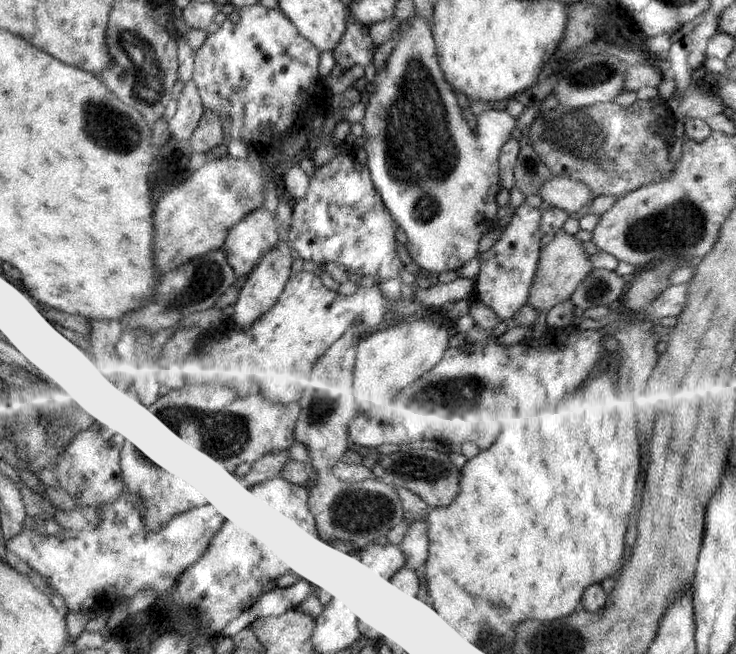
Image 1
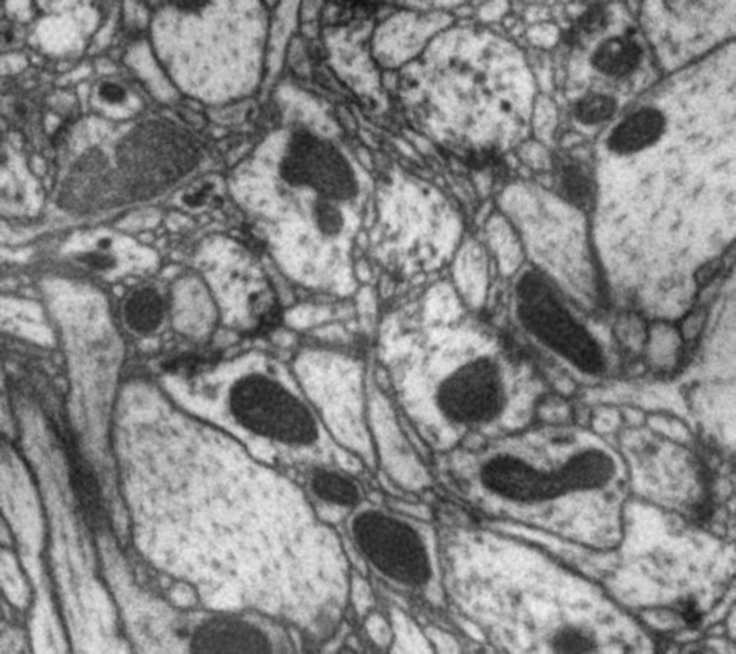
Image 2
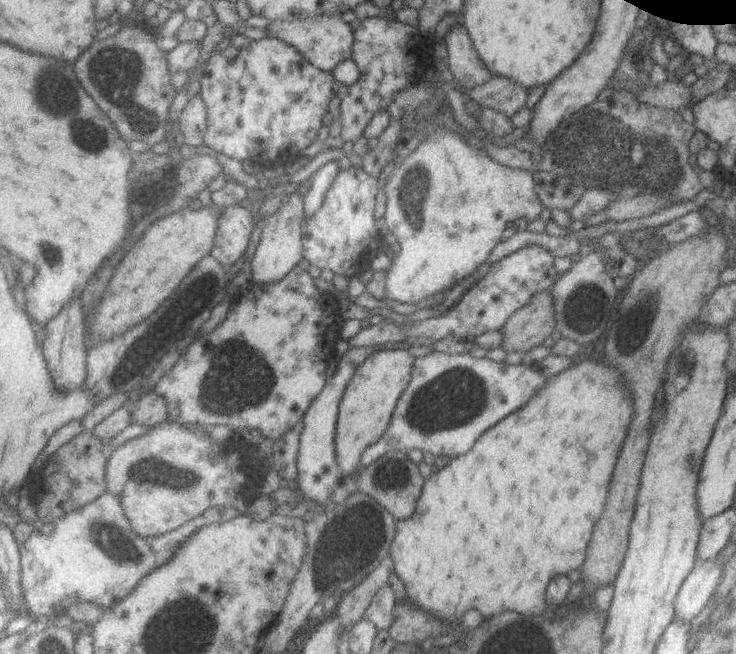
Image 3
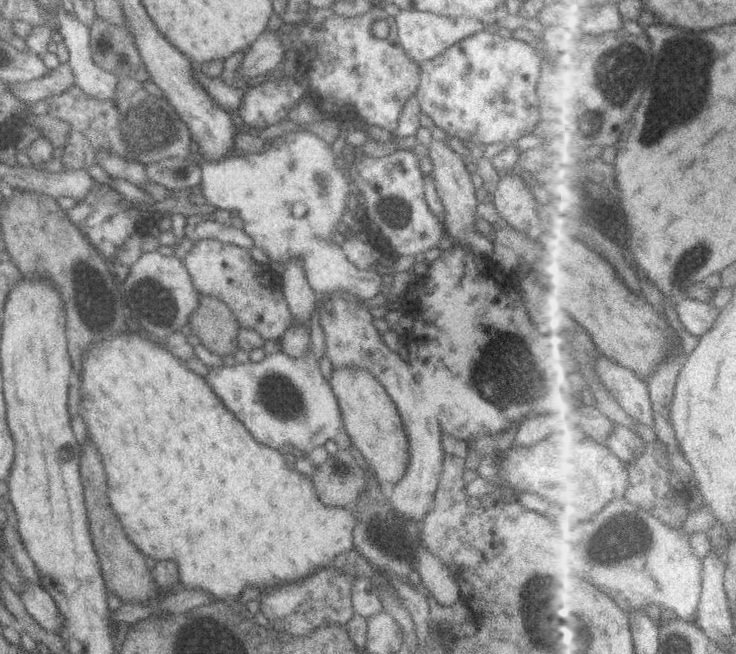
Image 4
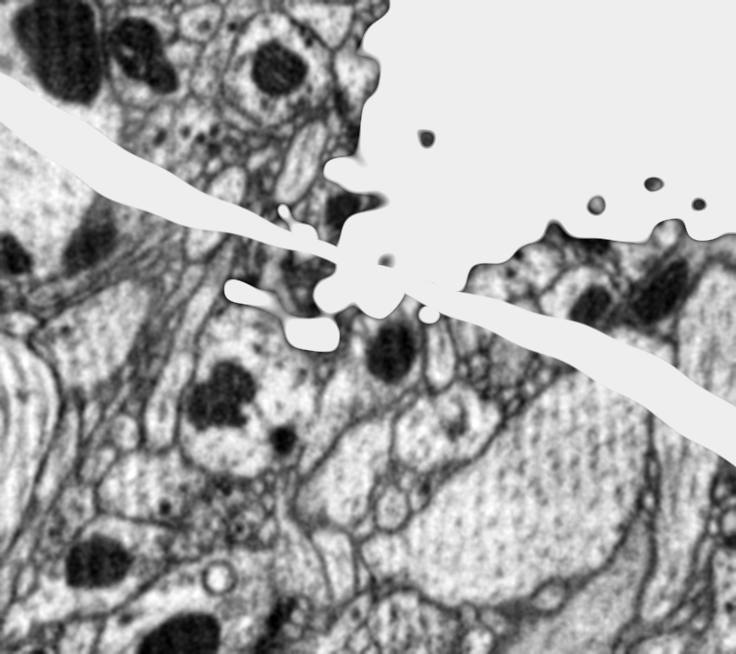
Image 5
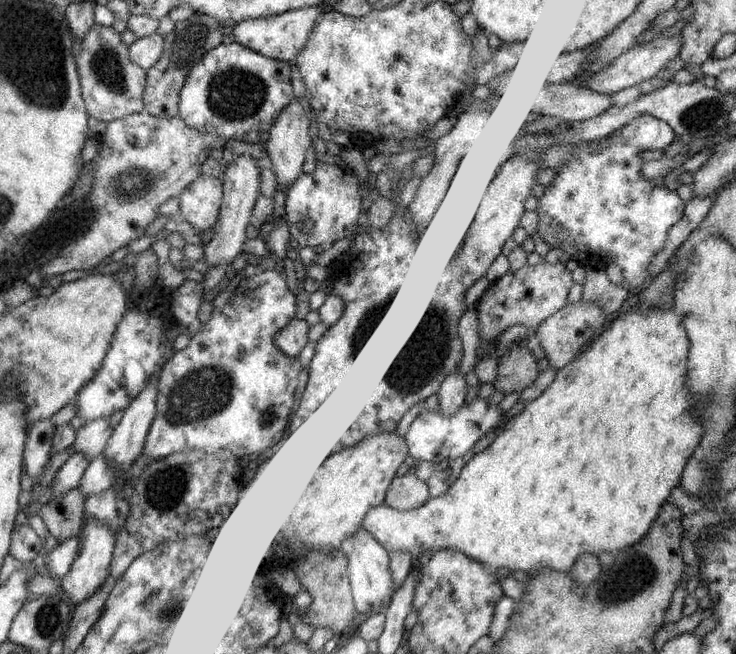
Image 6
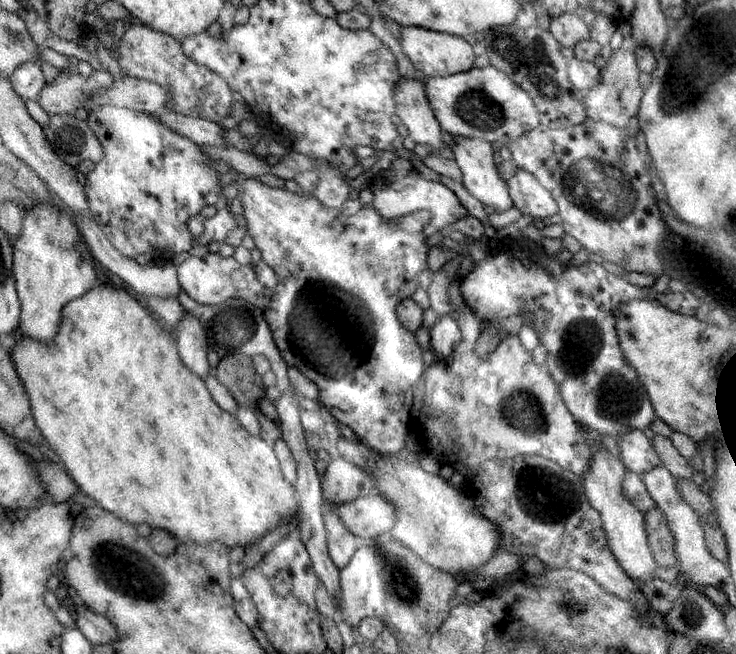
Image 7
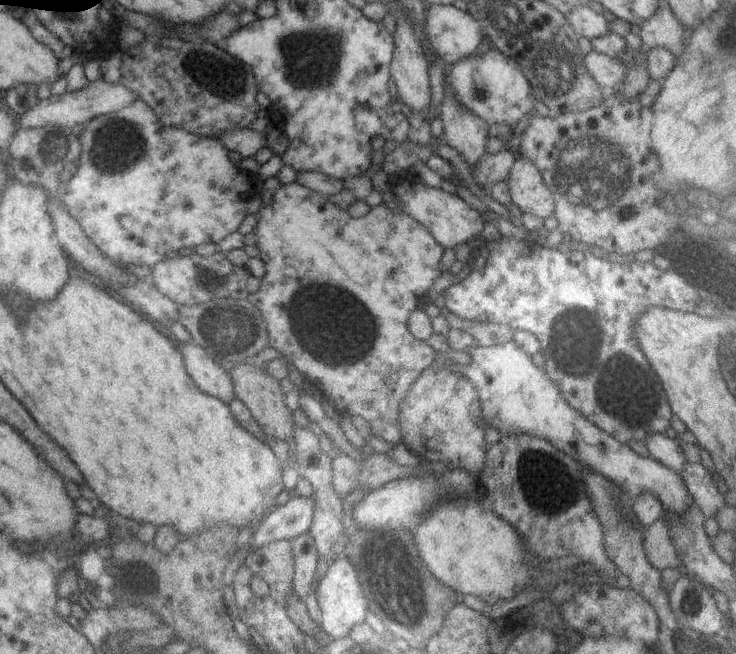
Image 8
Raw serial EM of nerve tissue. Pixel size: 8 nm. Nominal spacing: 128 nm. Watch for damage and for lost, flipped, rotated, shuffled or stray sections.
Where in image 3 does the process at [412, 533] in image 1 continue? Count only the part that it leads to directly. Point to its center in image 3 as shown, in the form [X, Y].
[380, 613]

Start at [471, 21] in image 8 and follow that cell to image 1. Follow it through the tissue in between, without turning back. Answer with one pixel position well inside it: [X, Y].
[321, 18]

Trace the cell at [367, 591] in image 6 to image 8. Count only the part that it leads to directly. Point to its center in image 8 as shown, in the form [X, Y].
[340, 597]

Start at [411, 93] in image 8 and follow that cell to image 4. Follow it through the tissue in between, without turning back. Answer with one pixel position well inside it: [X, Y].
[452, 176]

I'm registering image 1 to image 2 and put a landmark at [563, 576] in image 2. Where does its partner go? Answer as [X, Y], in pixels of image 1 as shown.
[187, 562]

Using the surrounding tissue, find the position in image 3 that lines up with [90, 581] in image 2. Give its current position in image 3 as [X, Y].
[640, 568]

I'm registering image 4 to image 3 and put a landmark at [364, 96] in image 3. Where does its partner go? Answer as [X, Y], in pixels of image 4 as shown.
[380, 87]

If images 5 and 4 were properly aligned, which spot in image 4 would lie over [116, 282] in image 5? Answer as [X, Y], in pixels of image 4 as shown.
[606, 272]

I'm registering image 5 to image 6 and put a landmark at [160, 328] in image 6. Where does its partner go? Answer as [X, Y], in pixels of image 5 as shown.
[169, 344]

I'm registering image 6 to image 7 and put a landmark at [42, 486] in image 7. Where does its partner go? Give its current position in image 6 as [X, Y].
[703, 500]

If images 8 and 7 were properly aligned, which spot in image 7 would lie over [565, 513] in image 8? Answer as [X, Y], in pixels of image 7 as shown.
[561, 516]

